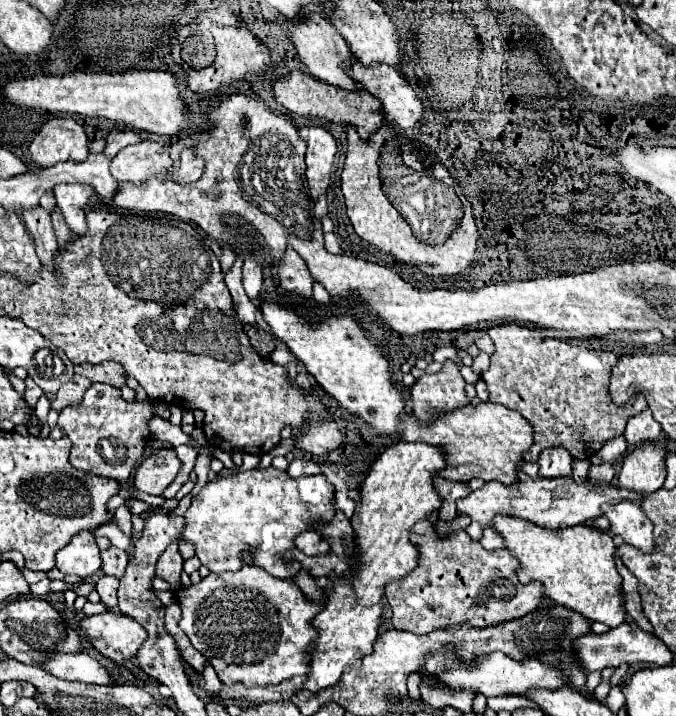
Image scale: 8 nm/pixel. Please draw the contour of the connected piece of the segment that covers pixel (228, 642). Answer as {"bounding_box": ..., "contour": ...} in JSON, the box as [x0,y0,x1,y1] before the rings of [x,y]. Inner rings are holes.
{"bounding_box":[174,565,322,689],"contour":[[[246,565],[236,573],[210,573],[196,585],[184,589],[180,587],[180,591],[174,593],[174,597],[182,609],[180,629],[188,635],[194,649],[198,649],[206,657],[206,661],[216,669],[218,679],[224,685],[242,683],[248,689],[266,687],[278,685],[288,677],[308,673],[306,649],[316,639],[310,621],[322,609],[322,605],[312,605],[312,601],[304,601],[294,581],[276,579],[256,565]]]}

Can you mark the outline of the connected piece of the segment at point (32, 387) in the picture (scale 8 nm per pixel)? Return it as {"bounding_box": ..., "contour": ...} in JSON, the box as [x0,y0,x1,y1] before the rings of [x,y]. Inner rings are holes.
{"bounding_box":[24,377,42,409],"contour":[[[28,377],[26,379],[26,395],[24,395],[24,399],[26,399],[26,403],[34,409],[36,407],[36,401],[40,399],[40,395],[42,395],[42,389]]]}

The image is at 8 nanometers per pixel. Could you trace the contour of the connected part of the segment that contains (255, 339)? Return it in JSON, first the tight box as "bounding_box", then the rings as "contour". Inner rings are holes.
{"bounding_box":[244,325,276,357],"contour":[[[244,325],[244,331],[246,331],[252,347],[258,349],[258,353],[262,357],[268,357],[272,353],[272,349],[276,347],[276,339],[270,333],[266,333],[260,325]]]}

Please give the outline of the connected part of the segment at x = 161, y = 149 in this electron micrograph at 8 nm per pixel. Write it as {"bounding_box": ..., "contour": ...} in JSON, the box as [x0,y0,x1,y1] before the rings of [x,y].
{"bounding_box":[110,141,172,185],"contour":[[[142,141],[138,145],[120,151],[110,165],[112,175],[118,181],[130,181],[142,185],[150,177],[166,177],[172,169],[172,159],[168,155],[168,145],[160,141]]]}

